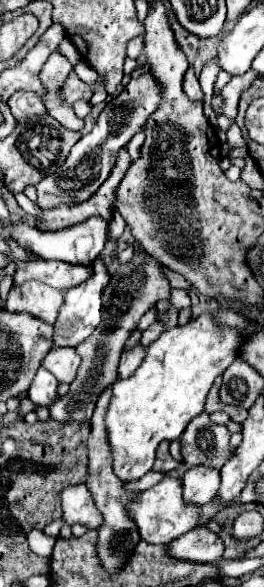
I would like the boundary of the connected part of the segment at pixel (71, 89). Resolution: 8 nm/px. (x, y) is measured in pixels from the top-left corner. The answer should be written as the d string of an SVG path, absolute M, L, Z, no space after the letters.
M71 71L68 75L62 94L64 94L64 98L66 98L66 102L68 102L68 104L76 102L78 98L86 98L86 100L90 100L90 96L92 96L90 88L88 88L80 78L78 78L74 71Z

